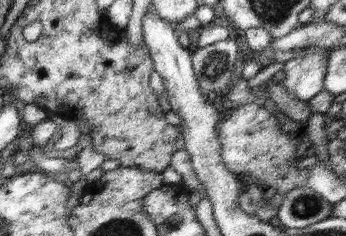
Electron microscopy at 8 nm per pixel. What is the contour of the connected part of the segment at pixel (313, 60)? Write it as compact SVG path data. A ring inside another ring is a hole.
M320 49L297 51L294 58L284 63L286 77L281 84L296 98L309 101L324 89L327 71L327 54Z

